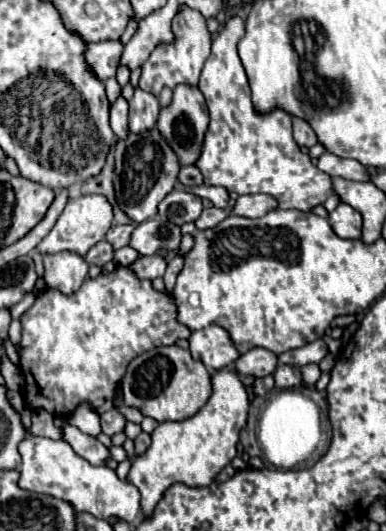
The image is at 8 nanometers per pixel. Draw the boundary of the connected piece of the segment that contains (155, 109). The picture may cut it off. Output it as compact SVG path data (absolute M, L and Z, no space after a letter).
M135 90L135 96L129 100L129 128L133 134L143 134L143 130L151 130L157 126L159 118L159 100L153 94L147 94L145 90Z

